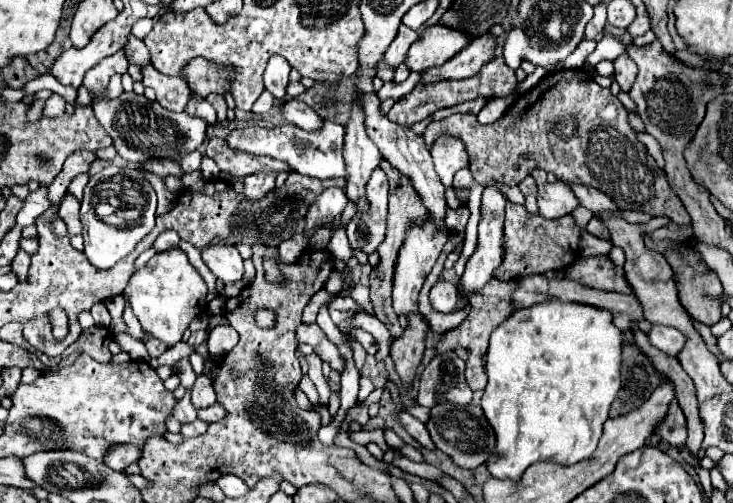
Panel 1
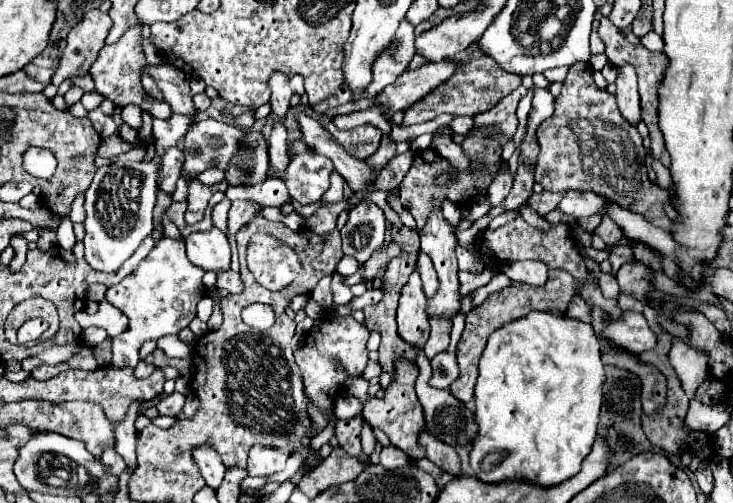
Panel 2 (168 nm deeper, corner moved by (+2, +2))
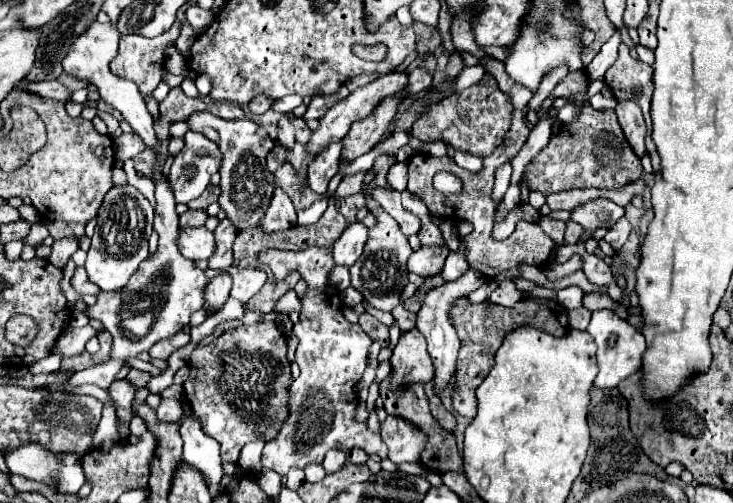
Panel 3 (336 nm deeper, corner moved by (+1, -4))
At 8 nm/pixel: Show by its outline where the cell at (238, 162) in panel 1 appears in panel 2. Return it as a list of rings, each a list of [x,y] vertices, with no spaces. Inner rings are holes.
[[[308,150],[298,154],[288,164],[288,174],[284,174],[284,182],[290,190],[290,196],[300,204],[310,204],[322,198],[322,194],[330,188],[330,172],[334,170],[332,160],[326,156]]]

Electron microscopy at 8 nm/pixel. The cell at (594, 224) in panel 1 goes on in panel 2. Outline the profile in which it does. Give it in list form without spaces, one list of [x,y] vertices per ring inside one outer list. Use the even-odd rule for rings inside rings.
[[[608,216],[602,218],[602,222],[600,222],[600,226],[594,230],[594,234],[598,234],[598,236],[606,242],[606,246],[618,244],[618,242],[622,240],[622,236],[624,236],[624,232],[620,230],[620,226],[618,226],[616,222],[612,222]]]

